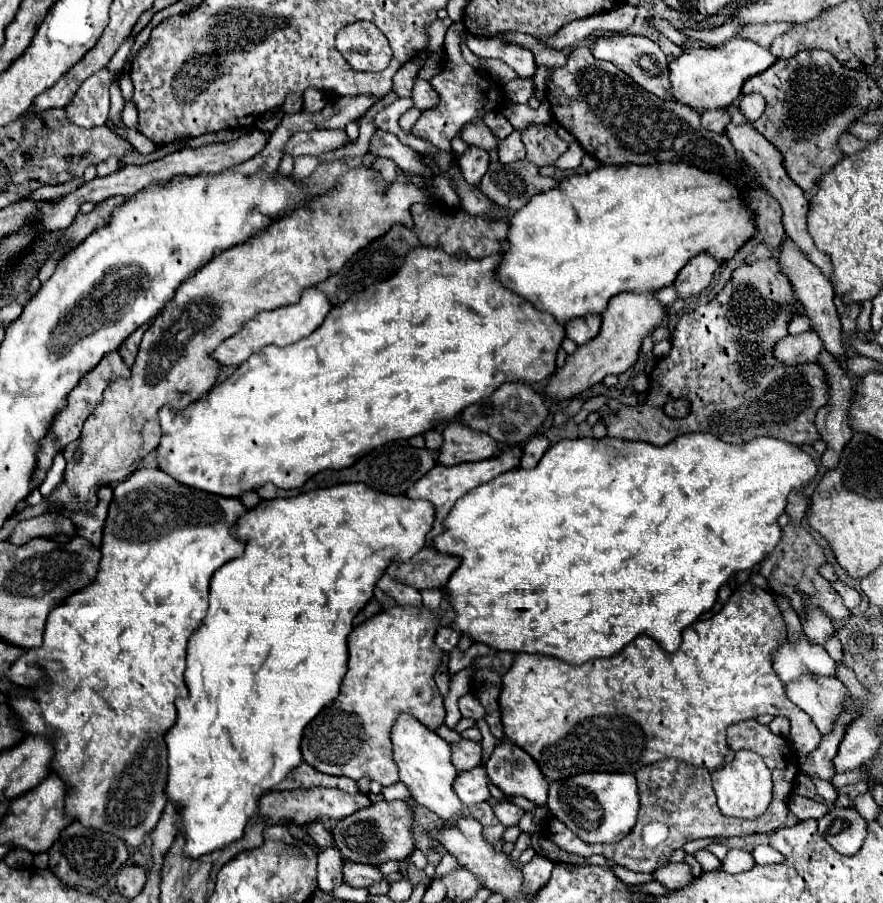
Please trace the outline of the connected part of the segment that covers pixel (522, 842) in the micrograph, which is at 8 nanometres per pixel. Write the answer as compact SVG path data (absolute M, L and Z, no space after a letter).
M521 832L516 843L514 850L510 853L510 859L514 864L518 864L518 860L520 855L524 850L526 850L531 845L530 836L525 833Z

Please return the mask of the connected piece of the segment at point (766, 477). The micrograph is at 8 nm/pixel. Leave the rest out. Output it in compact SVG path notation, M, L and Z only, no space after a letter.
M698 432L698 434L688 434L688 436L678 436L676 440L672 440L672 444L666 444L666 446L652 446L652 444L646 444L646 442L626 442L626 440L622 440L622 438L610 438L610 436L604 436L604 438L600 438L600 440L596 440L596 438L560 440L560 442L556 442L556 444L552 444L552 446L548 448L548 452L540 458L540 462L538 462L536 468L532 468L532 470L516 468L516 470L504 472L504 474L492 478L490 482L486 482L486 484L482 484L482 486L470 490L468 494L464 494L464 496L456 502L454 510L450 512L450 516L448 516L448 520L446 520L446 528L448 528L448 530L446 530L442 536L436 536L436 538L432 540L432 546L434 546L440 554L450 554L450 556L458 556L458 558L460 558L460 566L452 572L452 576L450 576L446 588L444 588L444 592L448 594L448 602L450 602L450 606L452 606L454 612L456 612L456 618L452 620L450 628L456 630L456 632L460 632L460 634L470 636L474 642L486 644L486 646L496 648L496 650L502 650L502 652L528 652L528 654L556 656L558 660L568 662L568 664L574 664L574 666L584 664L584 662L590 660L590 658L610 658L610 656L618 654L626 644L630 644L630 642L632 642L636 636L640 636L640 634L646 634L646 636L650 636L652 640L656 640L656 642L660 644L660 648L664 648L666 652L676 652L676 648L680 646L680 640L682 640L682 630L684 630L684 626L692 624L700 614L708 612L708 610L714 606L716 596L718 596L718 588L720 588L722 584L728 582L730 574L732 574L732 572L738 572L738 570L748 570L748 568L752 568L754 564L760 564L760 562L764 560L764 556L768 556L768 552L772 552L772 548L776 548L776 544L780 542L780 526L778 526L776 518L784 512L788 494L790 494L792 490L802 490L806 484L810 484L810 482L814 480L816 472L818 472L818 466L816 466L816 462L814 462L812 456L808 456L808 454L806 454L804 450L800 450L796 444L788 444L788 442L782 442L782 440L776 440L776 438L754 438L754 440L746 442L746 444L742 444L742 446L738 446L738 444L726 444L726 442L718 440L716 436L708 436L708 434L702 434L702 432Z

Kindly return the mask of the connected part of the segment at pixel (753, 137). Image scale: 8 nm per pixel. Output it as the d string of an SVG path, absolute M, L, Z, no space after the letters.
M728 124L726 128L726 136L730 138L732 146L736 148L736 154L746 160L750 164L750 168L754 168L758 172L758 180L760 184L766 188L766 192L770 196L774 196L780 206L782 206L782 212L784 212L784 230L788 236L792 236L794 244L808 256L810 262L814 262L826 276L830 276L830 266L828 266L828 256L824 256L822 252L818 252L818 248L814 246L814 240L808 236L808 230L806 230L806 212L808 212L808 198L804 196L804 192L790 180L790 176L786 174L784 170L784 164L782 164L782 154L780 150L768 142L760 132L754 130L752 124L744 124L744 126L734 126L734 124Z

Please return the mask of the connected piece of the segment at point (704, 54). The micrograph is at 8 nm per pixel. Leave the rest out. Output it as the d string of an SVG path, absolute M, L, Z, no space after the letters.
M730 38L718 48L708 50L690 50L682 52L678 58L670 62L670 94L676 102L686 104L694 110L708 108L728 108L742 92L744 82L750 76L756 76L772 66L776 58L768 52L768 48L760 48L744 38Z

